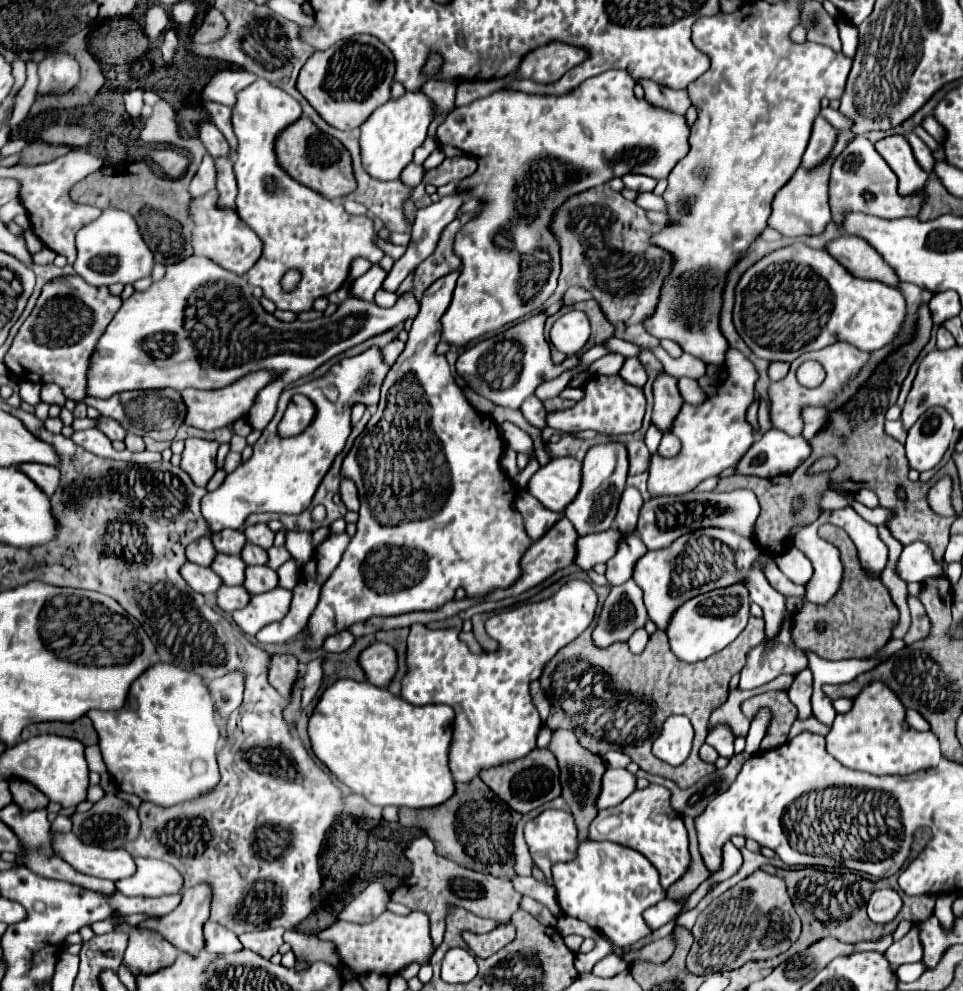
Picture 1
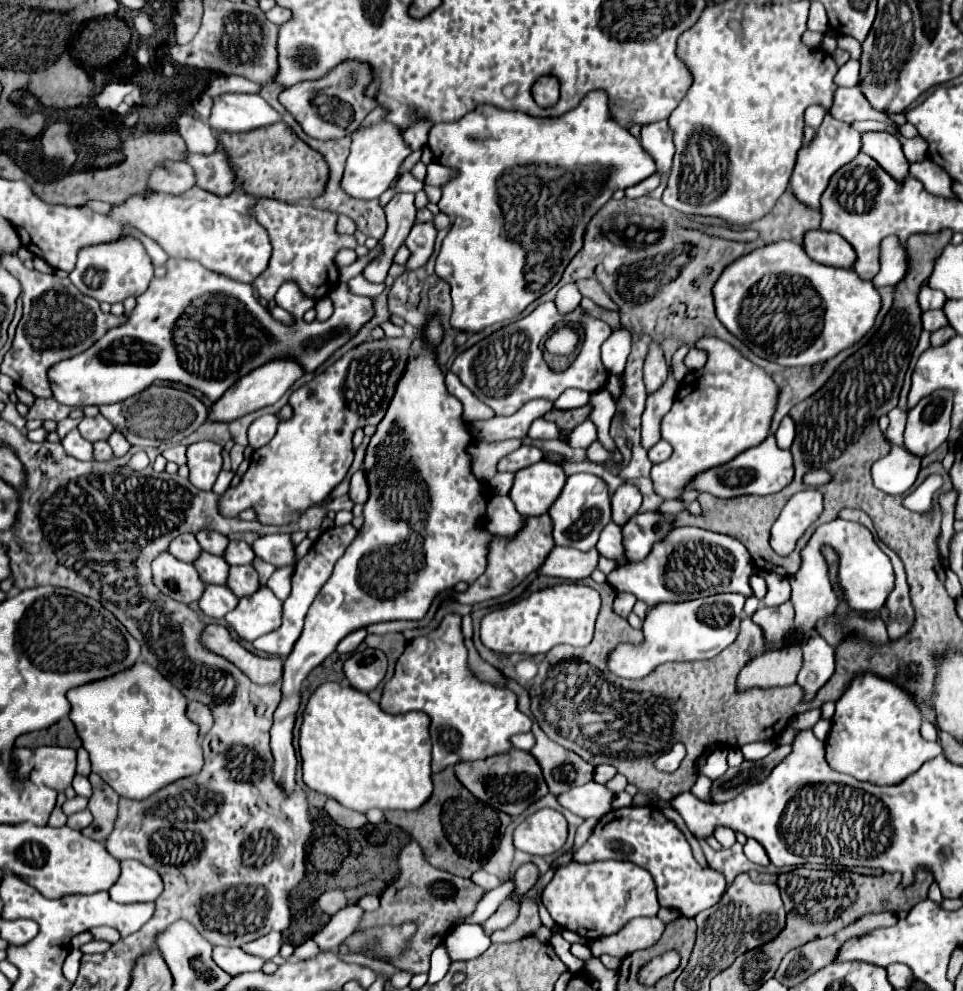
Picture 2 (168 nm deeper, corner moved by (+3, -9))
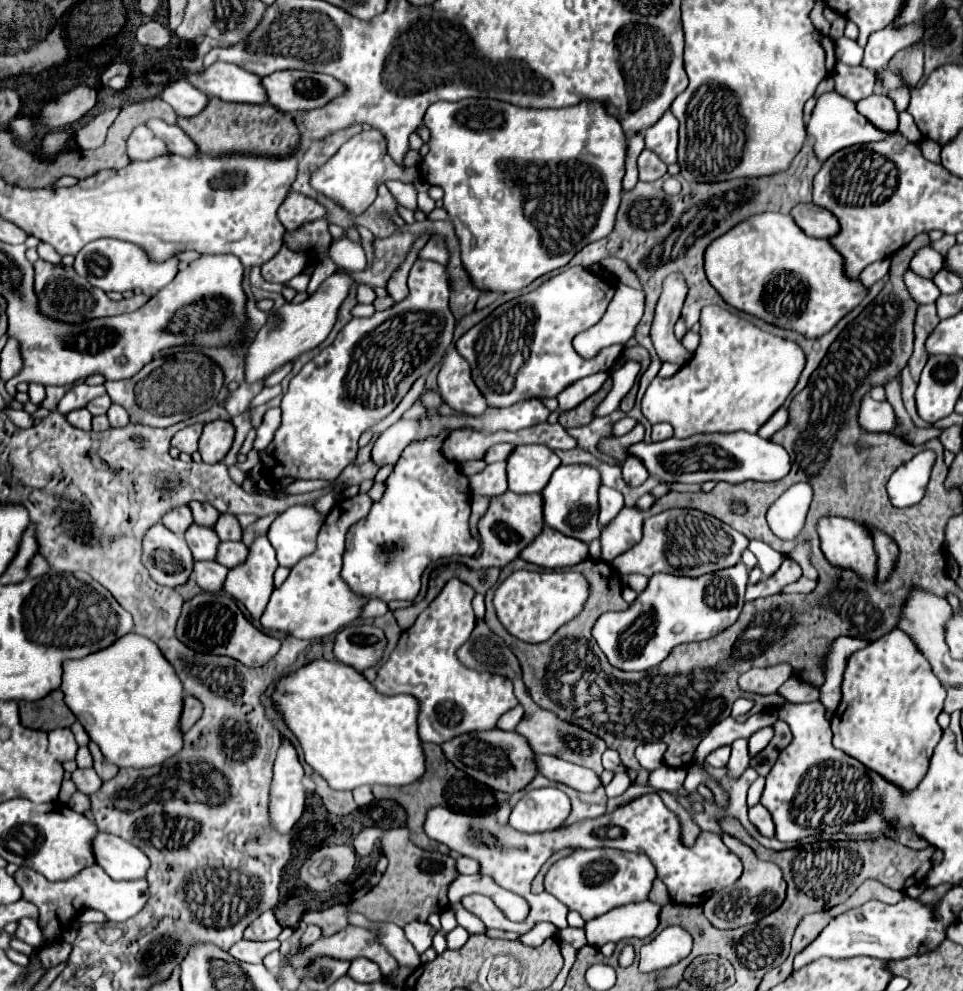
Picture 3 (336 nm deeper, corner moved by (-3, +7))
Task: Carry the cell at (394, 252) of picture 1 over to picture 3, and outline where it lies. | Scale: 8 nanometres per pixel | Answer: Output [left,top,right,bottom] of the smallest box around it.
[329,238,367,271]

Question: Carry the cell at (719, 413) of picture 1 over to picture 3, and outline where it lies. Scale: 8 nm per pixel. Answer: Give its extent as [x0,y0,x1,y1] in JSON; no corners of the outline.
[643,306,805,438]

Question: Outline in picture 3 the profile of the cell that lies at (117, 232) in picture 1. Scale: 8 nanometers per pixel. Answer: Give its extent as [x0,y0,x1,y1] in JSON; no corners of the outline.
[73,238,177,296]

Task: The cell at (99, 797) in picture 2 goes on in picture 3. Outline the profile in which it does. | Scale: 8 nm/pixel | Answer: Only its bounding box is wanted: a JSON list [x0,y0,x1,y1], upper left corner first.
[89,742,119,782]

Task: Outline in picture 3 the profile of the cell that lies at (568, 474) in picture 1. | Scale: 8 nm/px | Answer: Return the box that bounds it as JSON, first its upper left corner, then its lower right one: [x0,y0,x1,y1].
[507,444,561,494]

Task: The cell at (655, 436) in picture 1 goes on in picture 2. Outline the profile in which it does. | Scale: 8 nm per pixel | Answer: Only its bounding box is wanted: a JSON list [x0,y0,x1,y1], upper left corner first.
[641,366,679,448]

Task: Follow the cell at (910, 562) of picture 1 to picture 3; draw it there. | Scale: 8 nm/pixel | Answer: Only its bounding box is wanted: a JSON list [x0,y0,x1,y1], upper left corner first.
[817,516,877,582]

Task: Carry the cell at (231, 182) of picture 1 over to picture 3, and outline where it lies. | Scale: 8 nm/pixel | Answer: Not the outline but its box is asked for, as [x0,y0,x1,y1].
[147,120,199,158]

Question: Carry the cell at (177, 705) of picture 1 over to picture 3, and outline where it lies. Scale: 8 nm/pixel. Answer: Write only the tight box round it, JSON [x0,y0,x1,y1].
[61,634,183,768]

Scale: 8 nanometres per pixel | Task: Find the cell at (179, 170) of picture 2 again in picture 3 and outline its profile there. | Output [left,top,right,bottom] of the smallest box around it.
[127,126,171,160]

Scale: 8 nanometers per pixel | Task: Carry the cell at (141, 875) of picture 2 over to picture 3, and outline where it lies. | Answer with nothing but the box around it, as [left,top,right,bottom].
[95,832,151,880]

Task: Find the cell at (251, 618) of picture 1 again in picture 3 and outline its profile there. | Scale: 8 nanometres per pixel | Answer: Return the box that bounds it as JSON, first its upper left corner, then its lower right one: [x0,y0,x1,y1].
[225,536,277,620]

